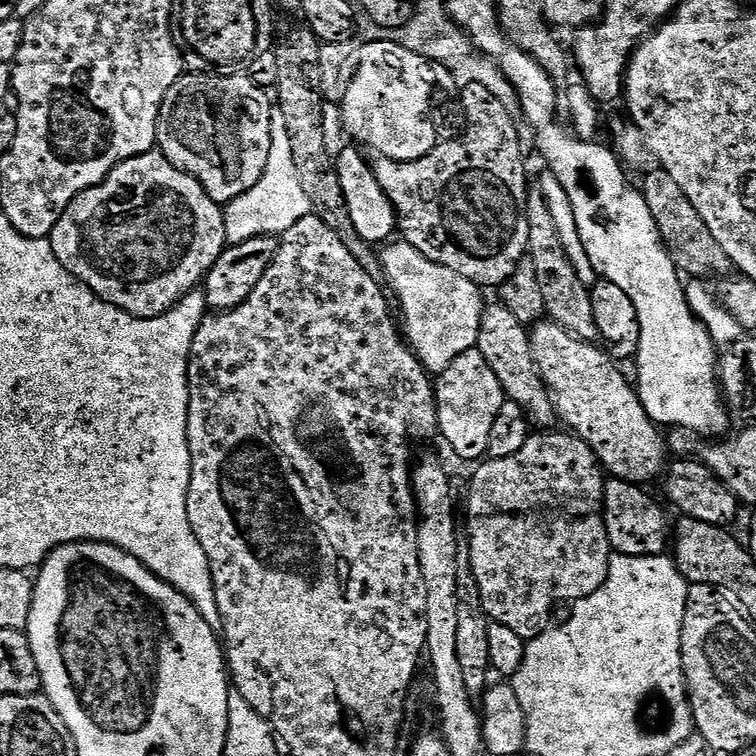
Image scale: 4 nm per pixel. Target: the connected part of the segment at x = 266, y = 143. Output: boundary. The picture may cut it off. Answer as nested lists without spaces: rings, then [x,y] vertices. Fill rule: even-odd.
[[[185,74],[168,91],[160,107],[156,123],[156,143],[159,151],[175,168],[195,178],[206,194],[221,206],[227,206],[239,196],[247,194],[262,178],[270,158],[270,126],[274,111],[273,101],[252,80],[240,74]]]

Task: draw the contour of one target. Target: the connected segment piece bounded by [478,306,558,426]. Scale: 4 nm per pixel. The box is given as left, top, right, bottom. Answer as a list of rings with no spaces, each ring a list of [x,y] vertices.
[[[497,306],[497,308],[489,307],[484,313],[484,323],[480,329],[480,339],[478,341],[480,353],[486,358],[486,362],[490,362],[490,366],[496,372],[499,372],[501,377],[507,378],[509,381],[516,380],[524,371],[529,368],[528,380],[516,380],[513,384],[509,383],[506,388],[507,399],[512,400],[518,406],[524,408],[524,415],[528,417],[533,425],[544,424],[540,426],[552,426],[557,423],[558,417],[556,415],[556,407],[552,401],[552,395],[548,393],[548,388],[544,384],[544,379],[540,377],[540,371],[535,368],[536,359],[532,353],[532,337],[529,329],[522,321],[514,316],[506,307]]]

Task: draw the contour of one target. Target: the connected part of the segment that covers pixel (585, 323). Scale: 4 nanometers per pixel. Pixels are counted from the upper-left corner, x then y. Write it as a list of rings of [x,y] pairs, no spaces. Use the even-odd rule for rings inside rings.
[[[536,182],[529,185],[527,198],[527,230],[528,230],[528,258],[533,262],[536,270],[536,279],[539,289],[542,290],[542,299],[545,303],[544,311],[547,319],[560,328],[567,330],[571,336],[577,336],[580,340],[596,342],[600,340],[598,326],[594,322],[594,306],[592,305],[592,293],[589,285],[585,283],[581,275],[576,272],[576,267],[570,262],[565,248],[562,246],[558,236],[557,227],[554,225],[554,218],[550,215],[549,204],[545,200],[543,187]]]

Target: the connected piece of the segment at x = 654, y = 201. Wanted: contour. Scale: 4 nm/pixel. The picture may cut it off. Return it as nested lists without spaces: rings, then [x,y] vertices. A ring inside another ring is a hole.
[[[654,168],[642,183],[642,191],[650,212],[654,215],[660,239],[671,256],[677,271],[692,278],[709,278],[708,276],[724,276],[733,271],[734,265],[724,254],[722,246],[706,227],[706,222],[698,215],[698,210],[691,205],[686,194],[679,189],[678,182],[661,168]]]

